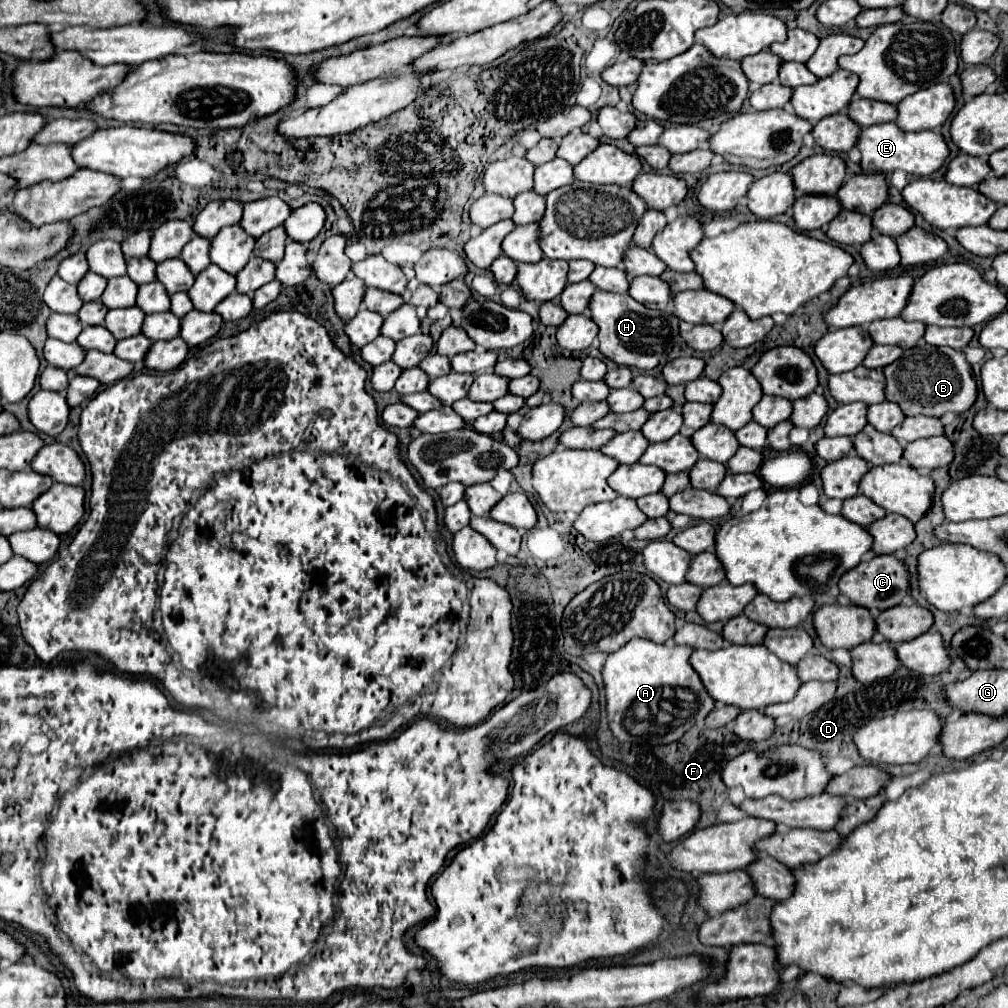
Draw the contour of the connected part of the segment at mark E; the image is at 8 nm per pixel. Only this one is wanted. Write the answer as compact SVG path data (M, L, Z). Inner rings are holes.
M879 123L865 127L859 135L857 147L861 151L861 167L865 173L891 173L895 169L903 169L911 175L931 175L935 173L945 159L949 157L949 147L945 137L939 131L903 131L897 123Z

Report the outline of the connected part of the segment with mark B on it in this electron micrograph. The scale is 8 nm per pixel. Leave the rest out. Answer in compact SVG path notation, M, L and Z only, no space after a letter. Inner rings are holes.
M919 343L913 349L905 349L905 353L883 371L887 377L887 401L895 401L905 415L941 417L947 411L963 413L975 403L979 393L977 379L971 365L965 361L965 353L951 347Z

